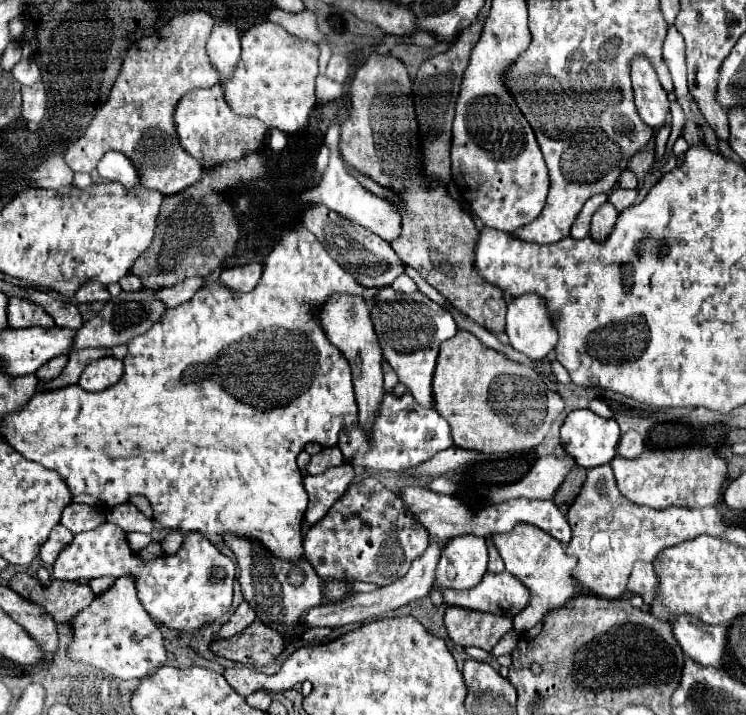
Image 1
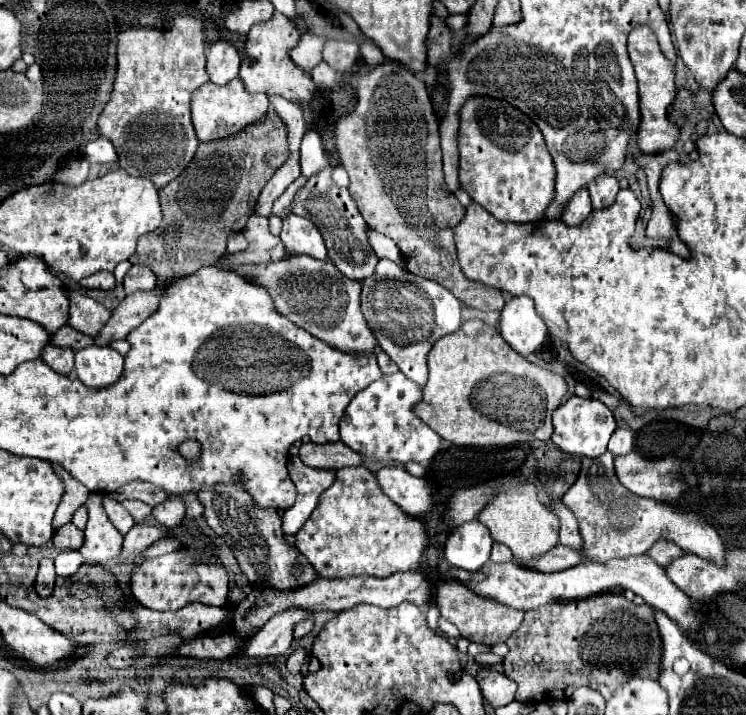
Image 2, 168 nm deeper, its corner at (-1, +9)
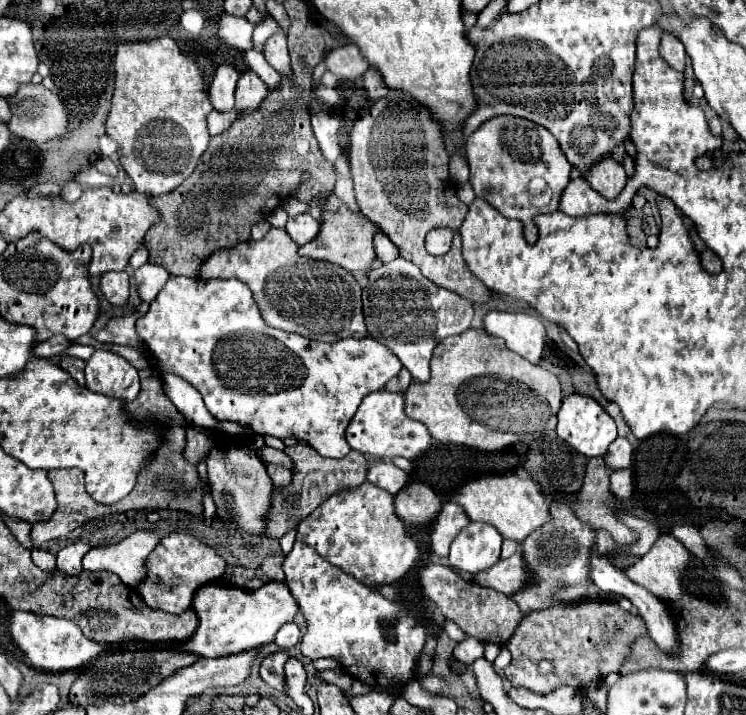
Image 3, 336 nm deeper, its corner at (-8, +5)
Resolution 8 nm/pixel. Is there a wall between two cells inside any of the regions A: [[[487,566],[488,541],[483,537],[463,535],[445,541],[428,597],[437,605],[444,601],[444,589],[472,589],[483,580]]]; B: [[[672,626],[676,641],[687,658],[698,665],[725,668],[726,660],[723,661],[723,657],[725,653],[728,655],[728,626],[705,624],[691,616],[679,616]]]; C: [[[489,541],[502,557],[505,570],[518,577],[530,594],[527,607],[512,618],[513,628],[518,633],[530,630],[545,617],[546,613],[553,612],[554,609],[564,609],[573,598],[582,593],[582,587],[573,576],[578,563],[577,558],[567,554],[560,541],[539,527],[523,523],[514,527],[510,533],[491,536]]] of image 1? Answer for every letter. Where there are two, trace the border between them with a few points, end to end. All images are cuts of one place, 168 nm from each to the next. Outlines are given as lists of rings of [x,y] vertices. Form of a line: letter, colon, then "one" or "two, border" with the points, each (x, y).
A: one
B: one
C: one

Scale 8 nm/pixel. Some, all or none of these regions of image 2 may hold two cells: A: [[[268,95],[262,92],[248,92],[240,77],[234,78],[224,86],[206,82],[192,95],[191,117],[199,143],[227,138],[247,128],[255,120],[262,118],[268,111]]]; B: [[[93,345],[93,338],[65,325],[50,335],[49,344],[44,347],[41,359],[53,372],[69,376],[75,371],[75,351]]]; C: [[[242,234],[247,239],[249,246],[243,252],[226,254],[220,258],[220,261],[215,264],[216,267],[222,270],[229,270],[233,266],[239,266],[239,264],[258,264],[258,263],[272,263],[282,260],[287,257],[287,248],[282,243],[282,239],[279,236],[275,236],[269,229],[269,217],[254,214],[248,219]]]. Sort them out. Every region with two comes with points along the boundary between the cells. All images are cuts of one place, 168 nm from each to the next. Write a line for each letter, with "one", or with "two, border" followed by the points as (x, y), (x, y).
A: one
B: two, border (49, 344), (69, 347), (74, 351)
C: one

